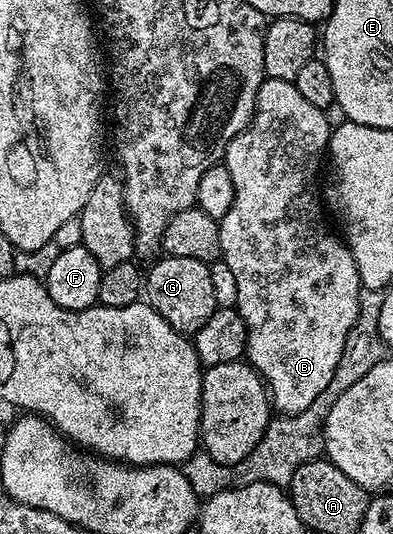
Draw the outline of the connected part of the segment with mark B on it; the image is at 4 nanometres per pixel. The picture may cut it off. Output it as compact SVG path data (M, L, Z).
M265 78L256 93L254 118L251 119L250 126L245 127L226 146L224 165L228 169L228 173L232 173L234 200L232 201L232 209L228 209L228 213L224 213L224 217L218 225L220 229L220 249L222 250L221 262L226 263L228 269L232 269L232 274L236 277L237 308L240 317L244 317L246 322L245 358L250 366L255 367L258 374L262 376L270 393L273 410L279 416L295 415L304 409L308 409L308 405L312 405L312 401L316 401L316 397L320 397L320 393L324 393L324 389L328 389L328 381L332 381L332 373L336 373L336 365L340 365L340 357L344 353L348 333L352 329L352 325L356 325L358 297L364 290L360 281L360 273L356 269L356 261L352 257L349 247L337 234L334 234L335 236L329 235L322 228L326 223L327 216L324 214L324 207L320 202L320 183L319 180L318 183L314 180L314 174L318 170L320 170L319 172L323 170L324 156L327 154L330 142L332 123L329 123L326 118L328 118L327 112L316 109L316 105L308 105L307 99L300 94L300 89L296 89L293 81Z

